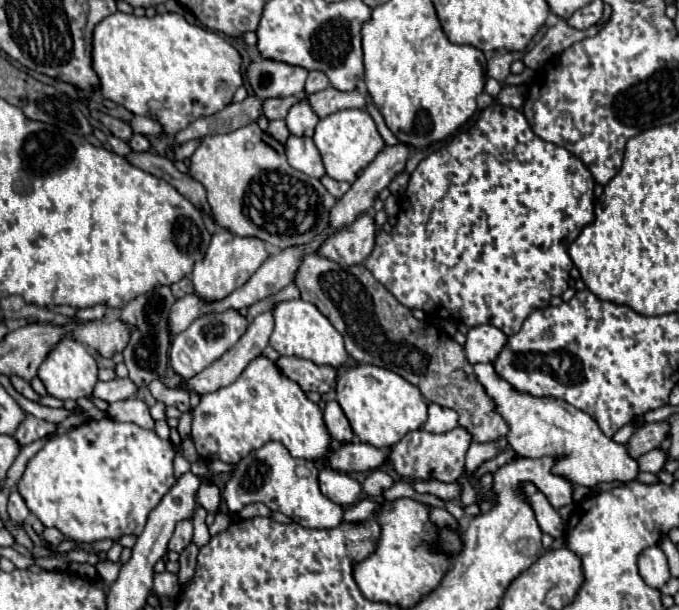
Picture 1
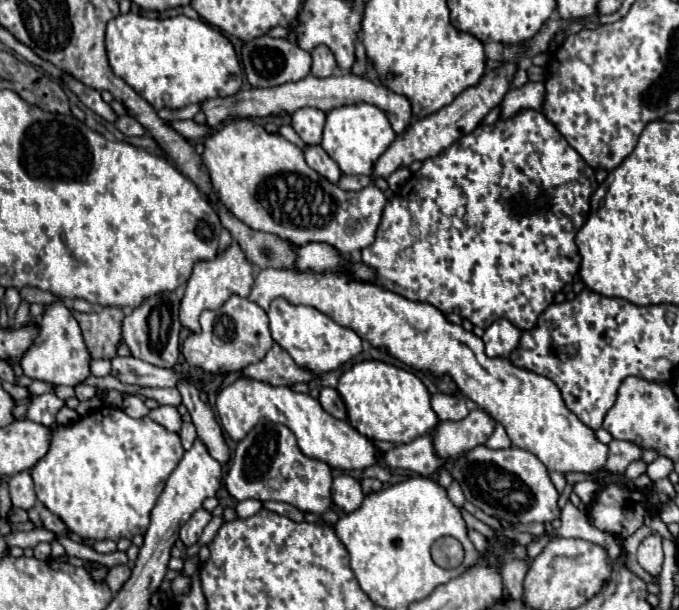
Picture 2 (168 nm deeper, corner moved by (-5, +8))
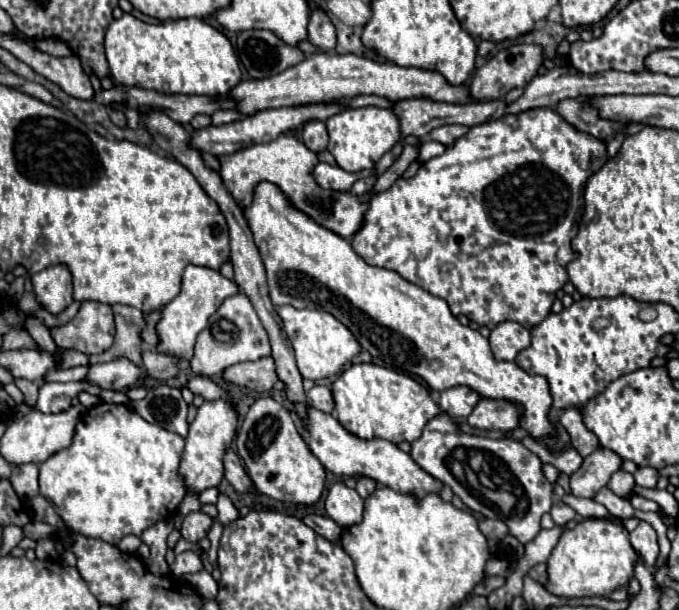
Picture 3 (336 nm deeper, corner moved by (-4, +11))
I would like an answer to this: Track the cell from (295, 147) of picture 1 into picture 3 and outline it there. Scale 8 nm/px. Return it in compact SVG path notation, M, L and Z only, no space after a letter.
M319 163L313 171L313 177L317 181L317 185L321 189L331 189L331 191L349 191L351 185L365 177L375 175L375 170L369 169L358 173L350 173L349 171L343 171L341 167L331 167L327 163Z

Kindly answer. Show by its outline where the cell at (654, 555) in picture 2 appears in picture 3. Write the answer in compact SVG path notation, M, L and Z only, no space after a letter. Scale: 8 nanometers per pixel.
M641 521L633 531L631 531L631 545L633 549L643 557L645 565L655 565L655 559L659 555L659 545L657 545L657 535L655 529Z

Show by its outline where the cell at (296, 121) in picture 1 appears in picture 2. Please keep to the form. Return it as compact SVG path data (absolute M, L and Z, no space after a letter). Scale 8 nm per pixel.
M300 108L292 114L292 128L308 144L320 144L326 114L316 108Z

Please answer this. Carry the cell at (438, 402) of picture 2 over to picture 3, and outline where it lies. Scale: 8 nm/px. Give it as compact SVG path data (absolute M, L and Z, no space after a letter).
M451 387L441 393L441 409L447 409L447 413L455 413L459 419L467 419L469 413L479 403L481 395L469 387Z

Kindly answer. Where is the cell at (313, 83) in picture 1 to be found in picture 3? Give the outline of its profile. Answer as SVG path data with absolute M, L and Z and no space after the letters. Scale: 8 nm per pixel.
M319 7L311 9L309 41L311 41L317 49L321 49L321 51L325 51L325 53L331 53L331 51L335 49L335 41L337 41L337 39L335 39L335 27L333 27L329 15L327 15L323 9L319 9Z

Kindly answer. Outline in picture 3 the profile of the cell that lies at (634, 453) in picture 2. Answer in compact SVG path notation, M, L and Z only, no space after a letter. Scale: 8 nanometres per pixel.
M597 449L583 459L583 465L569 477L571 493L575 497L593 497L607 485L609 477L621 467L621 457L609 449Z

